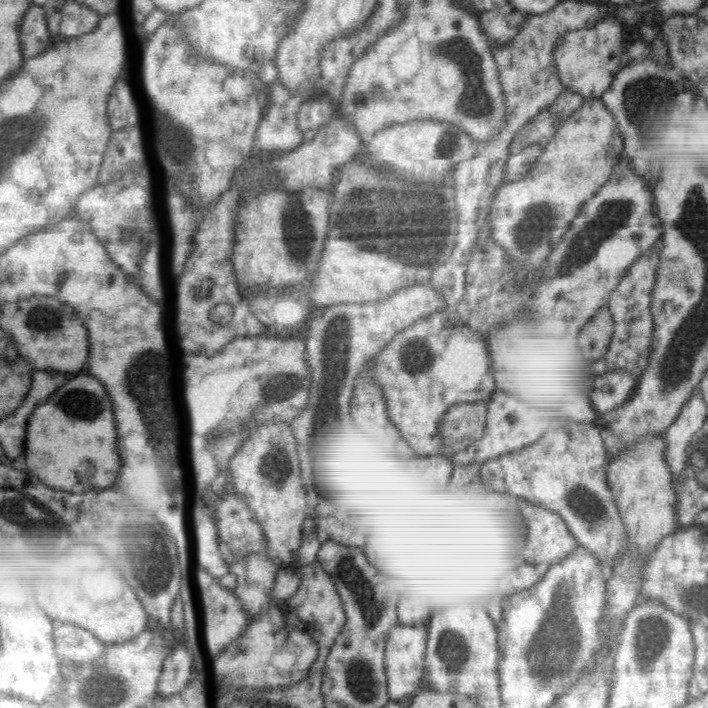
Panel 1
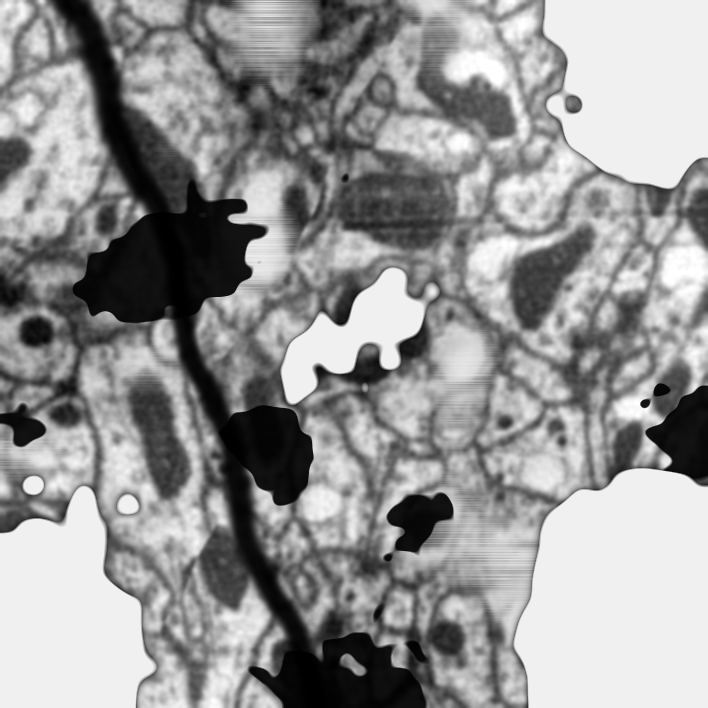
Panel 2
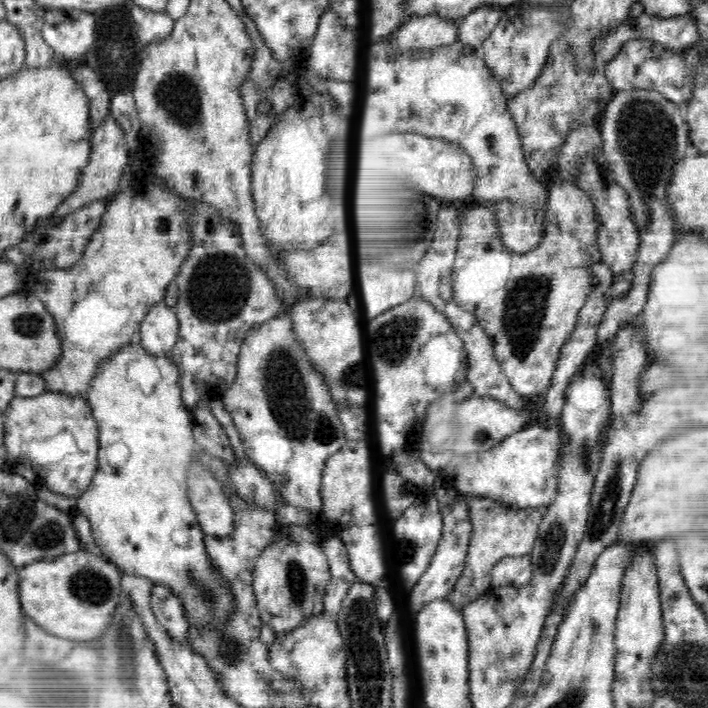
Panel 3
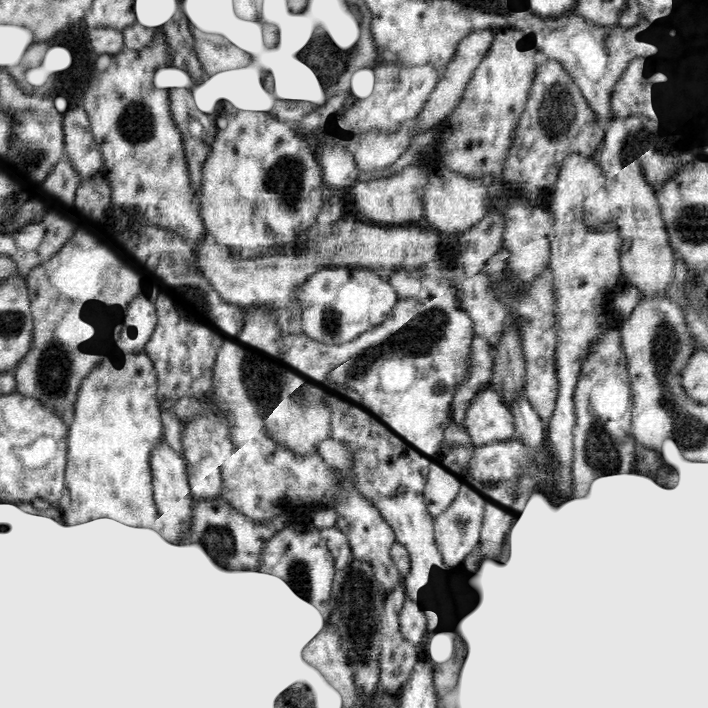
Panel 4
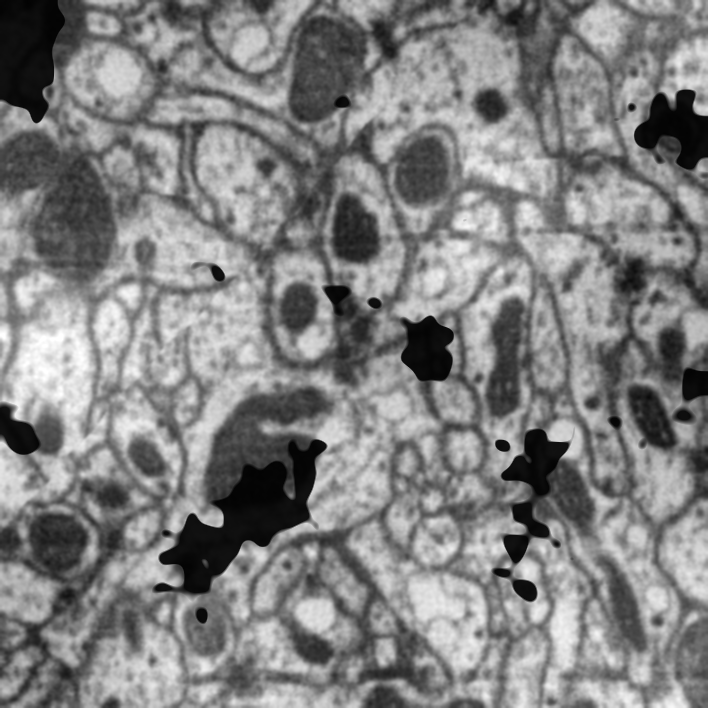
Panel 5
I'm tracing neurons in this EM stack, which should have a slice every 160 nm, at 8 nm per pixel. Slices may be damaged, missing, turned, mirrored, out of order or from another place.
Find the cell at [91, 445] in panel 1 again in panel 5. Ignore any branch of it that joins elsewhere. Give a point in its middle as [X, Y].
[4, 490]

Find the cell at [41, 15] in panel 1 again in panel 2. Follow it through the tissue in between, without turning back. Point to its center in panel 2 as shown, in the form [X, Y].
[35, 47]

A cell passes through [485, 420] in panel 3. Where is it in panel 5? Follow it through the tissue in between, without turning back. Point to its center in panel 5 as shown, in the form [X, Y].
[455, 403]

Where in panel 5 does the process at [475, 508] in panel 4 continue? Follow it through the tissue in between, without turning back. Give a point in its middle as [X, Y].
[438, 538]

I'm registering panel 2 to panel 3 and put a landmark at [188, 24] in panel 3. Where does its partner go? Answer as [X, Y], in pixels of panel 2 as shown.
[129, 54]

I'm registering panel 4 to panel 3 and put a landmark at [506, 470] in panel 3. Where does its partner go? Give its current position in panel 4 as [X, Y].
[533, 468]

